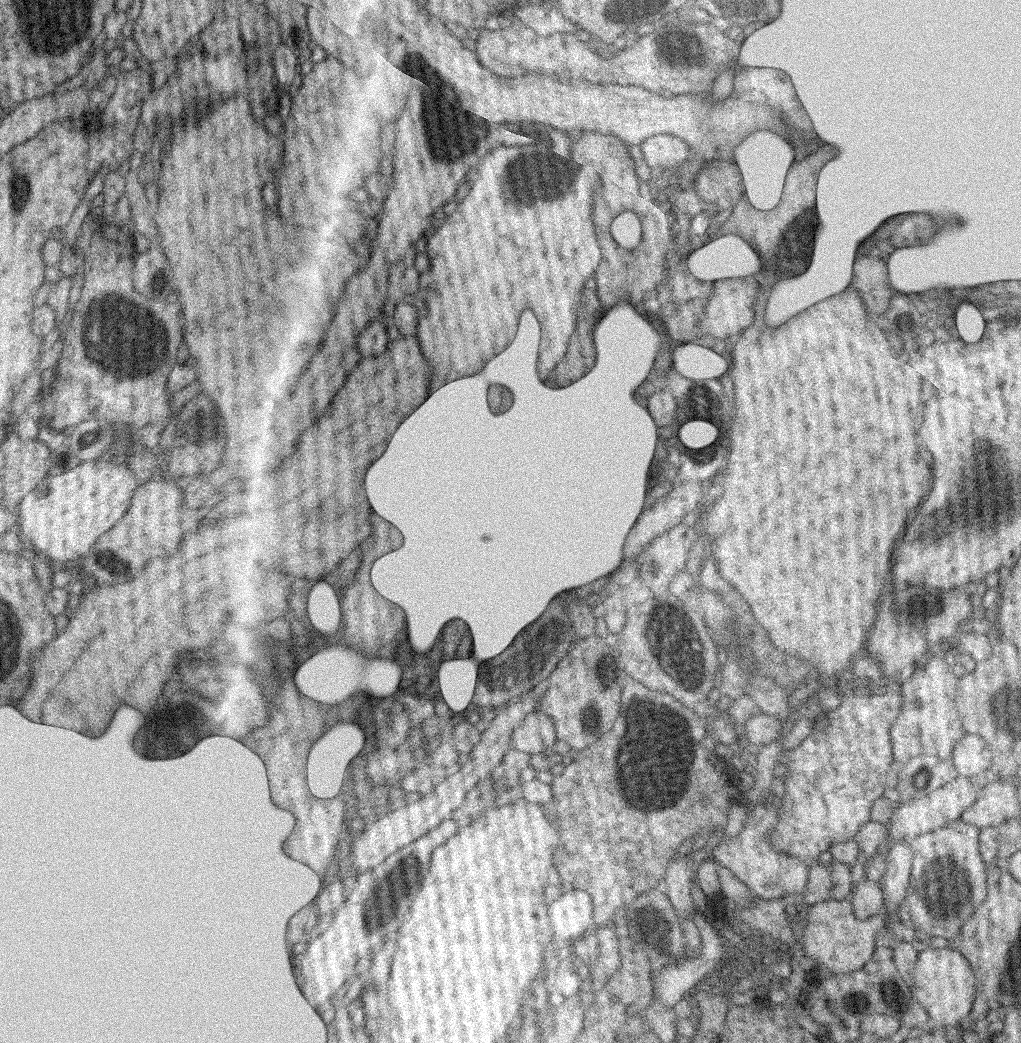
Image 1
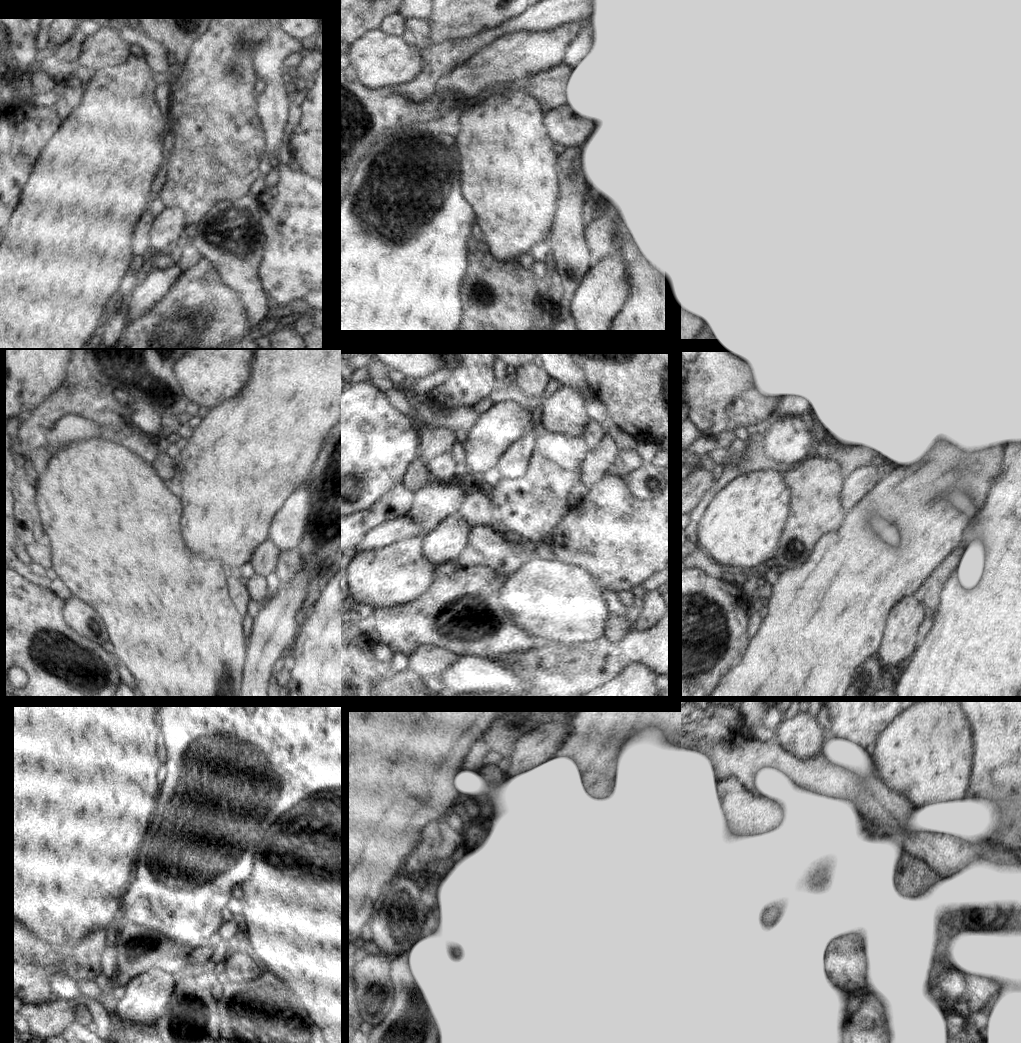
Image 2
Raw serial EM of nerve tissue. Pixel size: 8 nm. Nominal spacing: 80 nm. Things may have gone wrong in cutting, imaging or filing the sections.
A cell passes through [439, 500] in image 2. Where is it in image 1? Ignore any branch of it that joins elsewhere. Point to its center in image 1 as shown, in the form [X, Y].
[820, 888]

